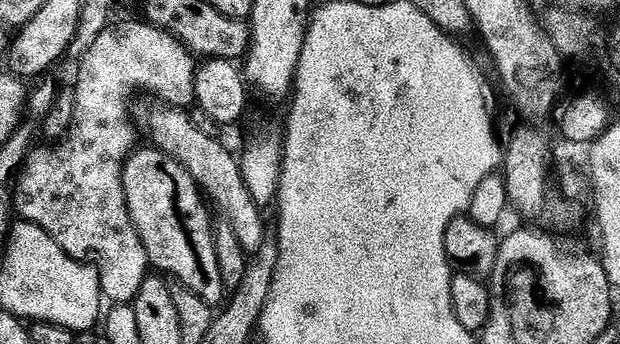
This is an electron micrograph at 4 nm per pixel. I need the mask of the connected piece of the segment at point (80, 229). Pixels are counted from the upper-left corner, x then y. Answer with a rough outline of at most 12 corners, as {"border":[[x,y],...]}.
{"border":[[140,19],[79,58],[76,117],[37,148],[20,213],[109,302],[150,276],[124,163],[124,89],[188,107],[198,65]]}

